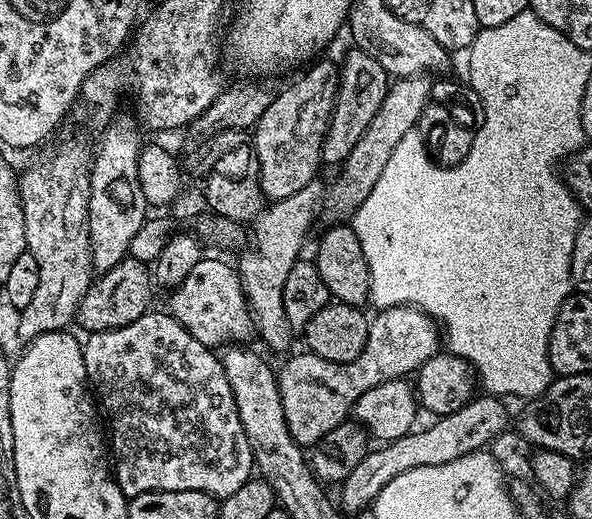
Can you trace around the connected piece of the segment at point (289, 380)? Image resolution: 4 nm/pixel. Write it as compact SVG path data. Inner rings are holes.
M379 311L368 323L365 350L353 362L338 364L322 360L306 350L300 352L300 356L293 357L283 369L278 369L277 379L285 422L291 437L301 446L316 444L329 434L329 430L346 421L352 415L357 398L361 398L365 390L373 390L373 386L386 380L397 380L395 372L399 372L399 368L415 372L411 364L387 364L387 316L382 316ZM383 368L387 368L387 372L383 372ZM391 368L395 368L395 372L391 372Z

